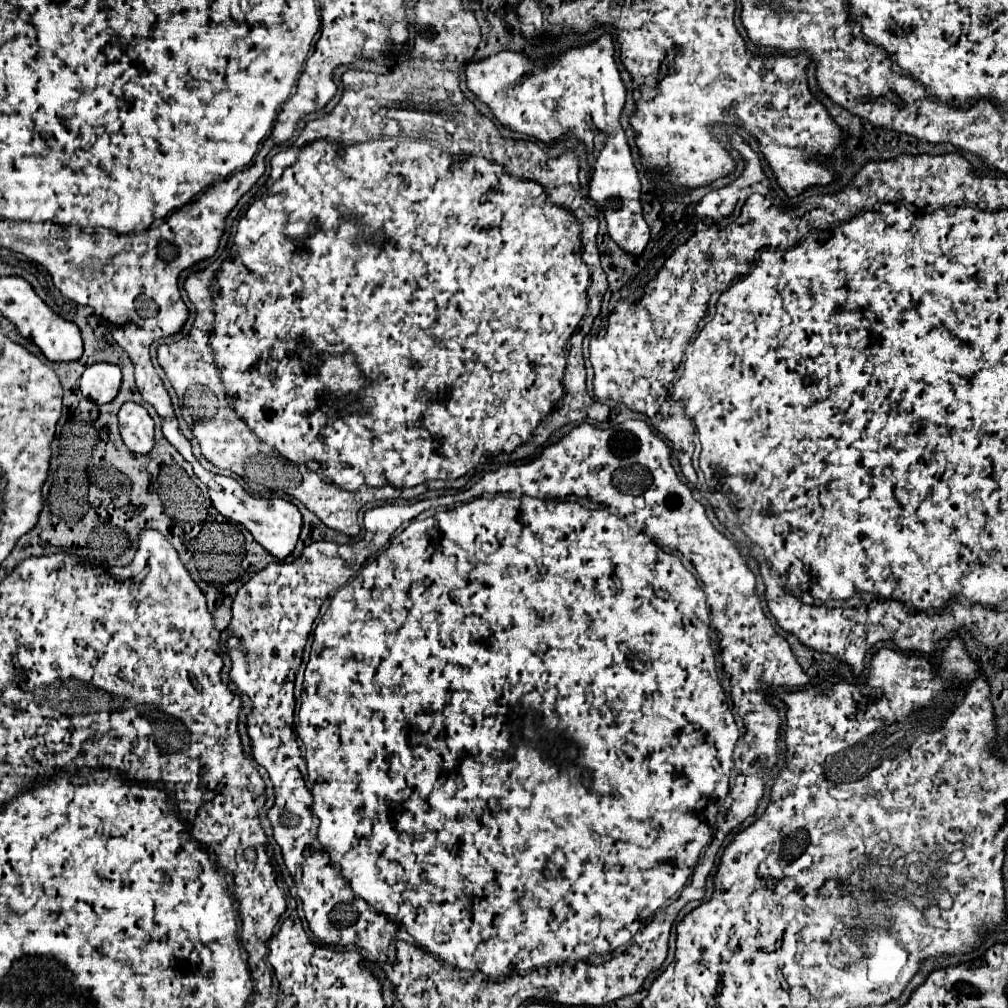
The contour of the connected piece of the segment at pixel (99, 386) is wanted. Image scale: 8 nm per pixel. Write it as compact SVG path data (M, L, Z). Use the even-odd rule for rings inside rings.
M93 363L81 377L81 393L97 405L111 403L121 385L121 367L113 363Z

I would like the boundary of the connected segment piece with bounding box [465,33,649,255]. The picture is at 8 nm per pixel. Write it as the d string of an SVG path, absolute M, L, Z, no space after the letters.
M605 33L599 39L583 45L561 51L557 57L547 59L531 59L517 51L503 51L491 55L483 61L473 61L467 65L467 87L485 103L489 105L491 113L499 119L501 125L511 127L513 131L537 137L545 143L559 139L561 135L573 135L587 145L589 151L589 167L591 167L591 185L589 197L599 205L605 215L611 239L631 255L639 255L647 241L649 241L649 225L645 223L643 209L641 209L641 181L639 173L633 165L633 155L625 137L625 131L619 123L621 111L625 107L627 89L621 81L619 69L613 57L613 41L611 35Z

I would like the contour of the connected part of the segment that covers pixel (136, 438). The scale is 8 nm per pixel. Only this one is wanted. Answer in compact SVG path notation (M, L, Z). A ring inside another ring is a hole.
M123 403L119 409L119 431L133 453L149 453L153 447L153 419L139 403Z

